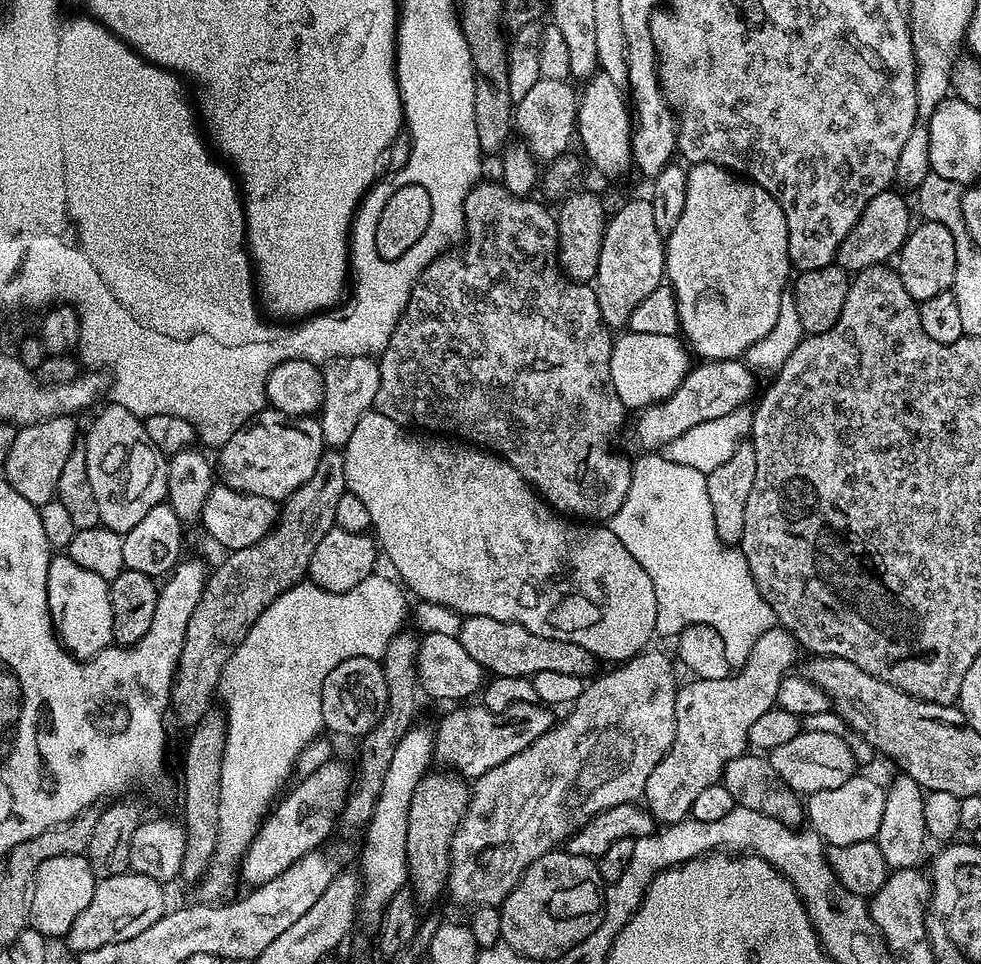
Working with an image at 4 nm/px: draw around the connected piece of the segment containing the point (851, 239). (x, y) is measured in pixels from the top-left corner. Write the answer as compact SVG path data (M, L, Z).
M889 190L879 192L877 196L870 198L858 222L854 222L854 230L850 230L846 238L842 238L842 244L836 251L835 263L839 264L845 272L855 274L875 264L887 265L899 253L900 247L904 245L909 232L914 227L913 209L909 201L907 204L902 197L904 196L899 191Z

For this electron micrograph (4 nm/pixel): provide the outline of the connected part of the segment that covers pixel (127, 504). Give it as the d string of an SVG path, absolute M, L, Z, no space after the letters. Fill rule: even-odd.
M109 403L96 416L96 421L88 428L88 440L83 441L86 449L86 470L90 470L90 487L94 490L94 498L98 502L98 514L101 525L121 534L134 530L140 519L154 506L165 503L168 487L166 474L168 462L164 453L159 452L150 442L144 429L144 420L130 414L122 406Z

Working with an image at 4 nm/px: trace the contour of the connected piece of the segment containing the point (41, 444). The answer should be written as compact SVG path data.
M59 416L46 422L25 424L19 429L9 457L2 465L2 476L18 490L18 494L22 494L22 498L26 498L26 502L39 506L55 497L66 458L70 458L70 450L78 443L76 422L71 416Z

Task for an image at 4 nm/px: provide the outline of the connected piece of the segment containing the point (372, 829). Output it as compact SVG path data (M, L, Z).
M413 726L394 746L394 755L382 781L382 794L374 806L374 814L366 825L364 849L359 849L359 875L362 877L362 891L359 896L359 911L373 918L379 917L384 907L409 883L408 863L406 862L406 822L410 818L410 798L422 777L428 774L433 765L435 731L431 727Z

